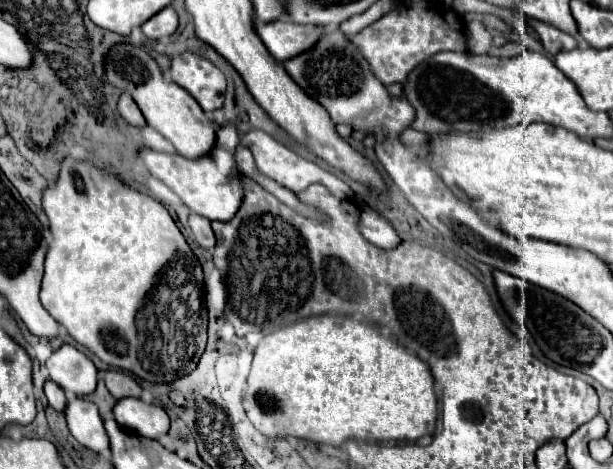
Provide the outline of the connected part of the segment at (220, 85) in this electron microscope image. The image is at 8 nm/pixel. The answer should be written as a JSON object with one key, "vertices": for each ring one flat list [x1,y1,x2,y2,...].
{"vertices":[[185,52,173,58,171,78,185,88,205,112,213,112,223,106,225,76,211,62,193,52]]}

